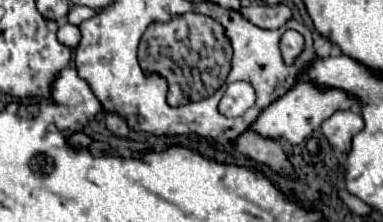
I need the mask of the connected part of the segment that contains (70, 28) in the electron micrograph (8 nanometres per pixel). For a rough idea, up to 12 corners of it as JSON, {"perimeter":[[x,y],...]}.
{"perimeter":[[70,23],[58,29],[58,41],[66,47],[76,47],[80,29]]}

